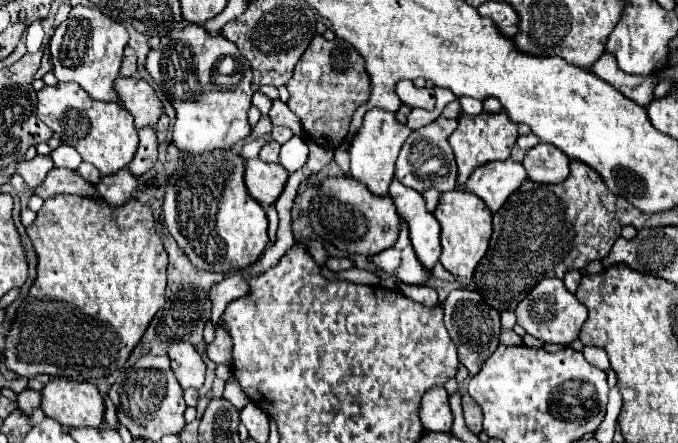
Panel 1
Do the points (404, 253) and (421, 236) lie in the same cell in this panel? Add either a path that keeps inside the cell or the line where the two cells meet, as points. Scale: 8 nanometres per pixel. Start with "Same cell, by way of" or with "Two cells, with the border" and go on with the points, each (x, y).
Two cells, with the border (401, 219), (408, 223), (409, 237), (416, 256), (420, 260), (420, 264), (431, 273)

